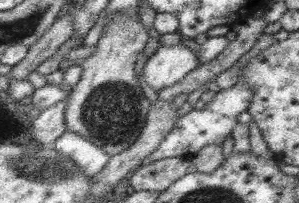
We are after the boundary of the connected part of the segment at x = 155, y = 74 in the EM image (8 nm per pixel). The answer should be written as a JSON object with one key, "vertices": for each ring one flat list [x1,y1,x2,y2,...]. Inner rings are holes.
{"vertices":[[182,43,171,46,160,44,143,66,143,79,157,92,176,84,199,64,198,57]]}

